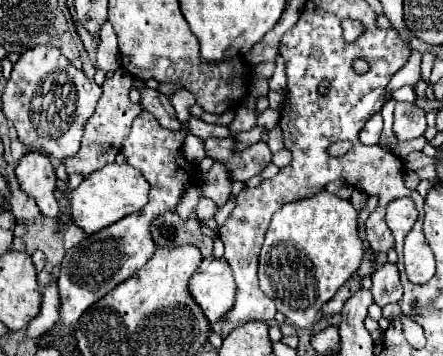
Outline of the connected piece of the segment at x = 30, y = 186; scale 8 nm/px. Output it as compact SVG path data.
M40 152L24 154L16 166L16 178L20 188L36 200L40 212L44 216L56 218L56 214L60 212L58 202L54 198L56 174L48 156Z

